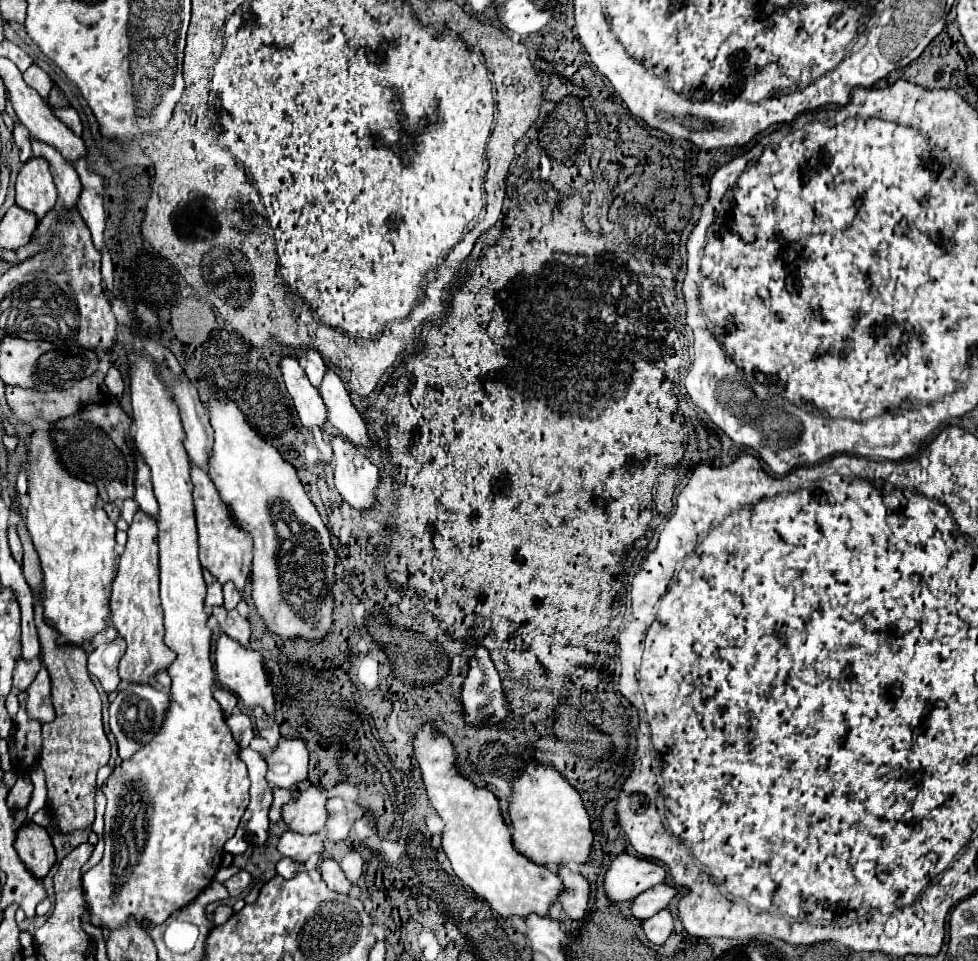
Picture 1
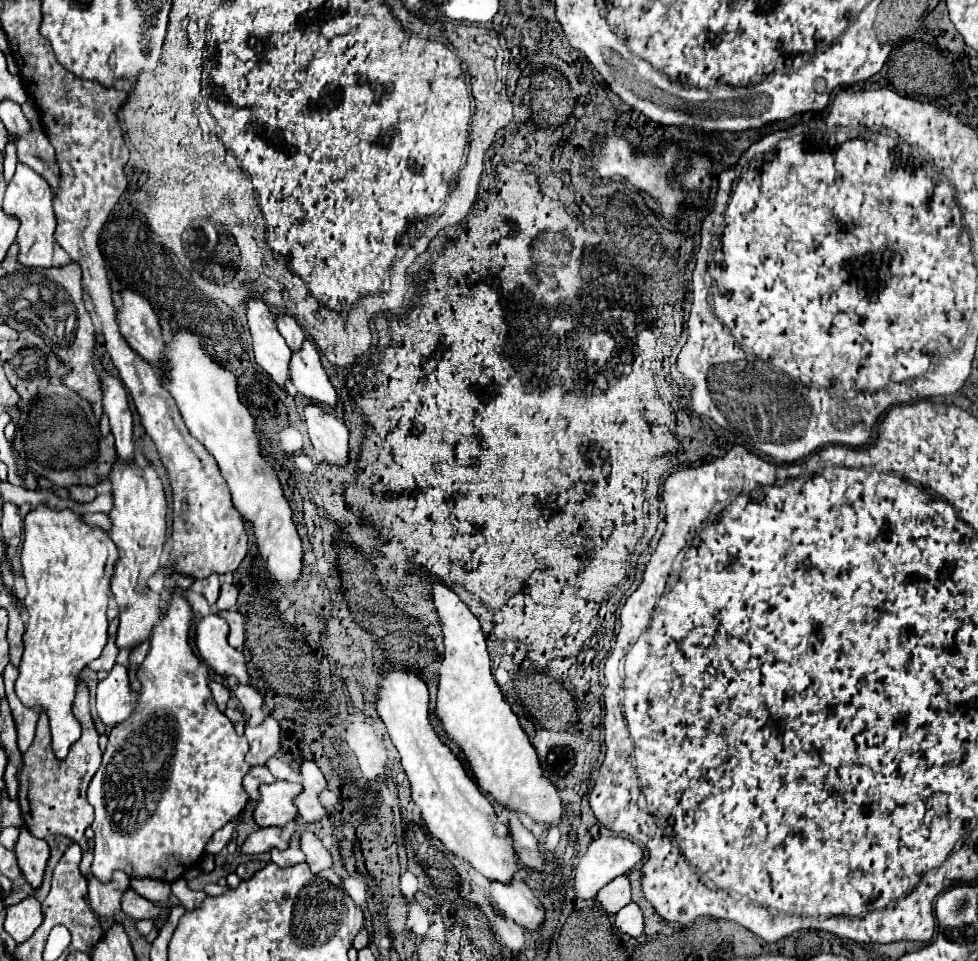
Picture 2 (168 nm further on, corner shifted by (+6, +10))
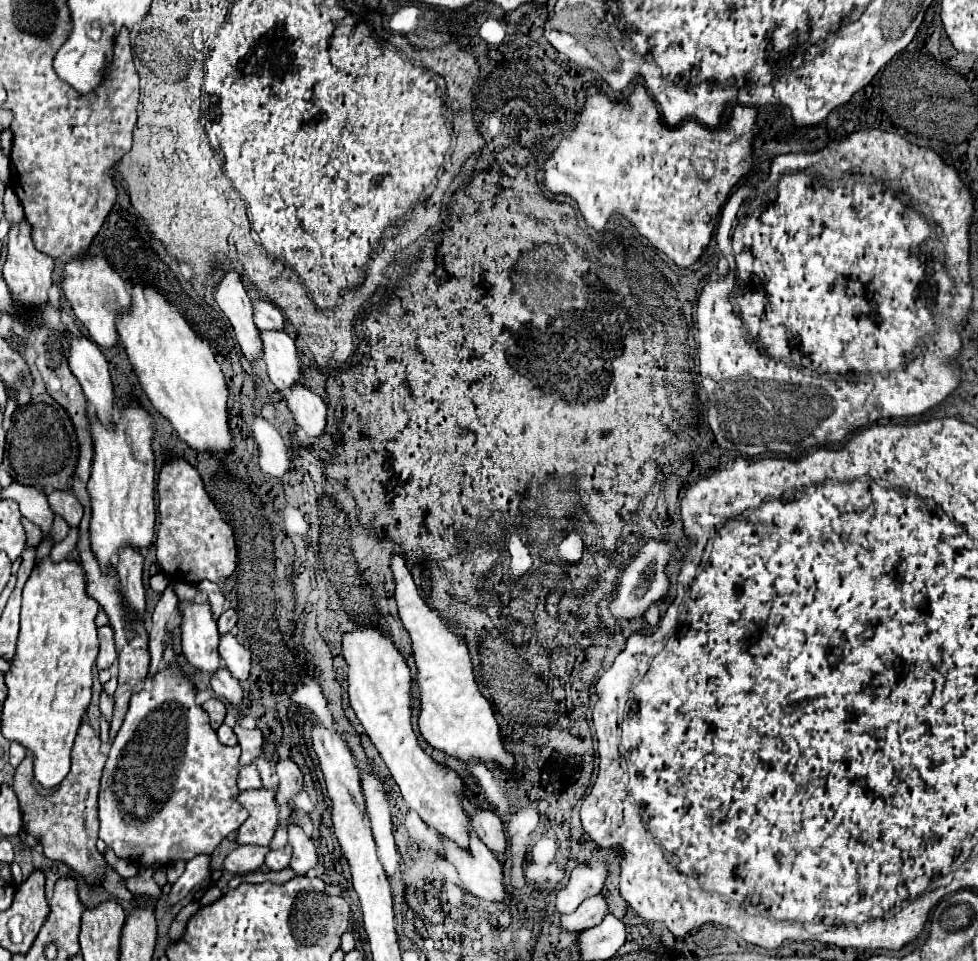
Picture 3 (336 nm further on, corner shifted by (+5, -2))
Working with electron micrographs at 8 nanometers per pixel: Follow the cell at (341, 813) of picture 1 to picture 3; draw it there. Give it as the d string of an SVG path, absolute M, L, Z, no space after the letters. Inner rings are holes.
M279 759L277 761L277 775L281 779L281 785L277 789L277 803L279 803L279 819L285 823L293 822L295 809L291 805L293 797L303 791L303 773L299 765L291 759Z

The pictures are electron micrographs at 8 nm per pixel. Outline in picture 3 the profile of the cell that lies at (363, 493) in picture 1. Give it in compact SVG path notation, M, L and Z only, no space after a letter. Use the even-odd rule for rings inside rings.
M295 385L287 393L287 405L299 429L311 433L313 439L323 437L327 429L327 405L303 385Z

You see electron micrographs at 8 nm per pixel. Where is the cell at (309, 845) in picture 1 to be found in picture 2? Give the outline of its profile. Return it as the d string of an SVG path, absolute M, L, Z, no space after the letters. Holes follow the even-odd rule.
M266 827L266 829L258 829L256 833L246 837L240 853L242 855L258 855L258 853L266 853L270 849L286 849L286 847L288 847L288 843L282 841L280 829Z

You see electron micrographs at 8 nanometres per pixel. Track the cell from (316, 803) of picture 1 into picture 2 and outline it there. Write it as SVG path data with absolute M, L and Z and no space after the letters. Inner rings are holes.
M274 781L272 785L260 785L260 799L254 807L254 821L258 827L284 827L296 819L294 797L298 795L300 783Z

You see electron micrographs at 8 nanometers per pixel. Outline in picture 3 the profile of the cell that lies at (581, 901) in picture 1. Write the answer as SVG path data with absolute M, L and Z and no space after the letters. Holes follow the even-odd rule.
M473 811L473 829L479 839L489 847L489 851L507 853L507 835L503 821L493 811Z

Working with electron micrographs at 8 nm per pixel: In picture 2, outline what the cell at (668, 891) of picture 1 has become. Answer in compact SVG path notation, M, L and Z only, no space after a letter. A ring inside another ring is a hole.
M618 877L612 879L610 883L606 883L596 895L594 901L598 905L602 905L602 909L606 913L616 913L620 911L624 905L630 903L630 881L626 877Z

